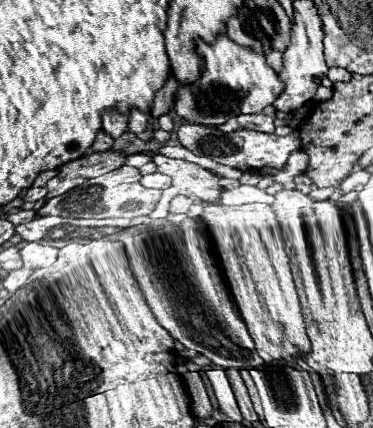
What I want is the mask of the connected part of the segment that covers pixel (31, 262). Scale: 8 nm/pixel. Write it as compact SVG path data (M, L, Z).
M27 242L21 246L23 264L27 268L43 268L51 266L57 260L57 248L49 246L47 242Z

